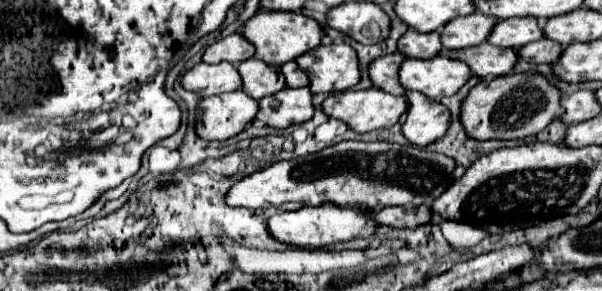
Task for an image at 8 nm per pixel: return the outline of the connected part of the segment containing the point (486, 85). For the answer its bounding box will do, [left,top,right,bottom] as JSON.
[461,72,561,140]

